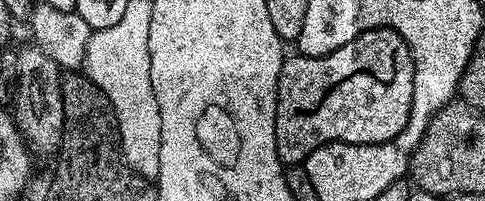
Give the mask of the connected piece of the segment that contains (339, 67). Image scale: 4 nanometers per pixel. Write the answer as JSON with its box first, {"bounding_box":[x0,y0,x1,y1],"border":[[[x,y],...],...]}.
{"bounding_box":[275,28,414,166],"border":[[[369,28],[353,42],[332,47],[322,54],[299,54],[303,56],[288,55],[281,66],[279,75],[279,85],[275,91],[275,101],[277,102],[277,114],[275,115],[275,141],[277,142],[277,154],[279,159],[287,166],[302,165],[304,160],[326,144],[384,144],[391,139],[397,138],[406,124],[409,122],[410,104],[414,102],[414,60],[411,51],[405,41],[395,33],[394,28]]]}

